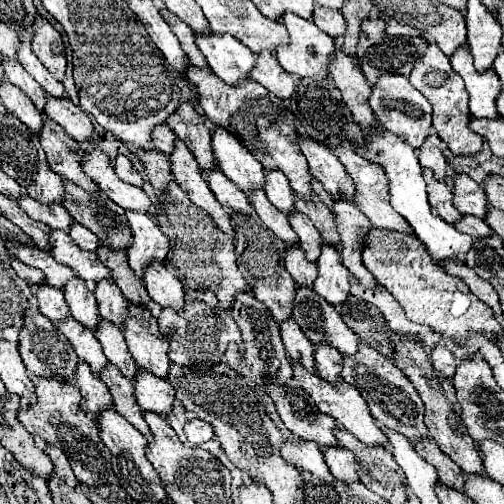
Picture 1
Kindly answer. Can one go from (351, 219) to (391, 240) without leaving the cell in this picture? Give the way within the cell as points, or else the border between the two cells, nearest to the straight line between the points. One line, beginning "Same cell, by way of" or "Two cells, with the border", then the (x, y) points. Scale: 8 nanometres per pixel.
Two cells, with the border (373, 227), (373, 230), (368, 231), (361, 256), (364, 267), (372, 273), (377, 284)

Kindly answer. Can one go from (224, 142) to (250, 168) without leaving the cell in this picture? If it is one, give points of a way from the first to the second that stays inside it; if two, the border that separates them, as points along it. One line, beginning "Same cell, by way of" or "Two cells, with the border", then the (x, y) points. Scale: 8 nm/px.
Same cell, by way of (237, 157)

